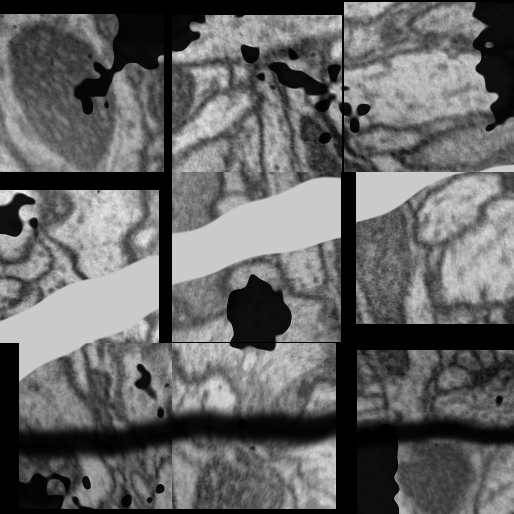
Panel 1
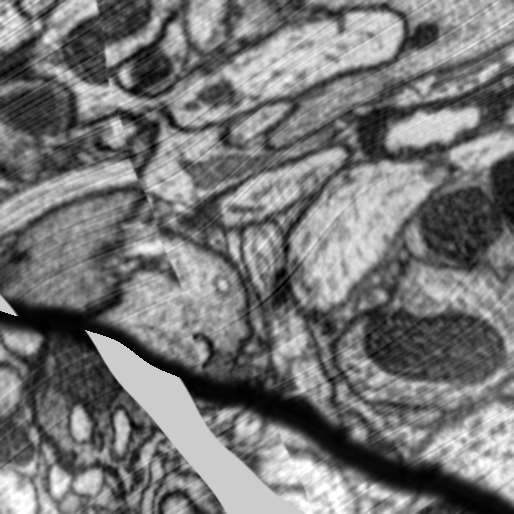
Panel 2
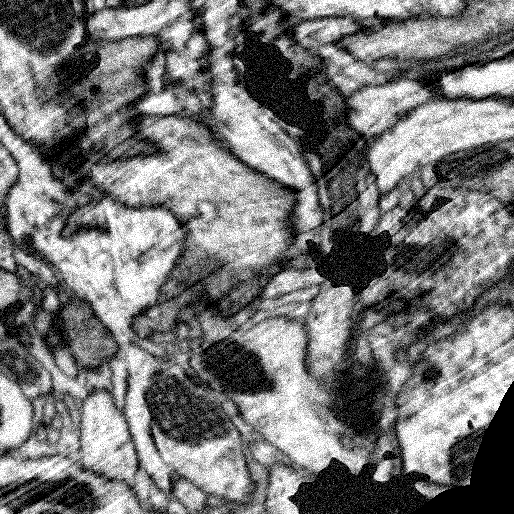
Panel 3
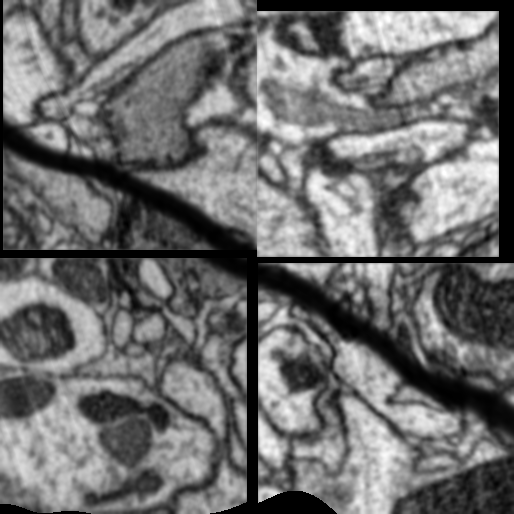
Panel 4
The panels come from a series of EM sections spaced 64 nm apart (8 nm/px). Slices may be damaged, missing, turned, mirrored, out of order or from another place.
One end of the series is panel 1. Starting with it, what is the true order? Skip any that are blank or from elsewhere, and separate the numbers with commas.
1, 3, 4, 2

